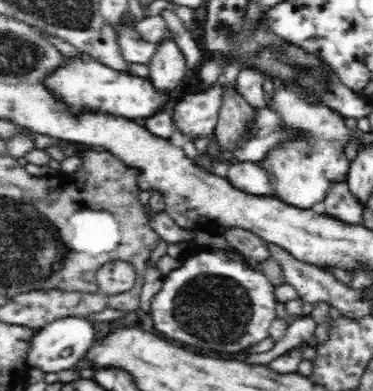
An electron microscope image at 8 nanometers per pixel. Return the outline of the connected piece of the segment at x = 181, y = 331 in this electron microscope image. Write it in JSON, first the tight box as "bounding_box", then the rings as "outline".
{"bounding_box":[151,249,278,352],"outline":[[[201,249],[198,254],[186,256],[184,264],[164,278],[162,290],[151,299],[154,328],[180,344],[210,352],[238,352],[268,338],[270,324],[276,319],[274,312],[278,302],[272,294],[274,286],[254,266],[255,260],[246,262],[244,258],[240,258],[240,254],[234,252],[211,252],[210,249]]]}

